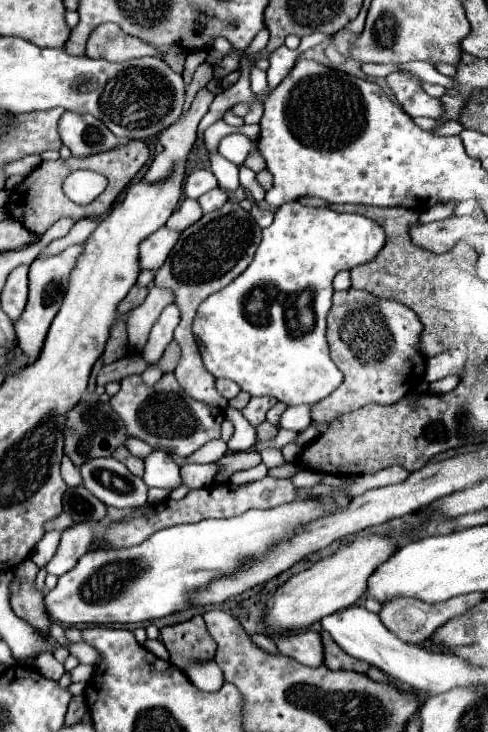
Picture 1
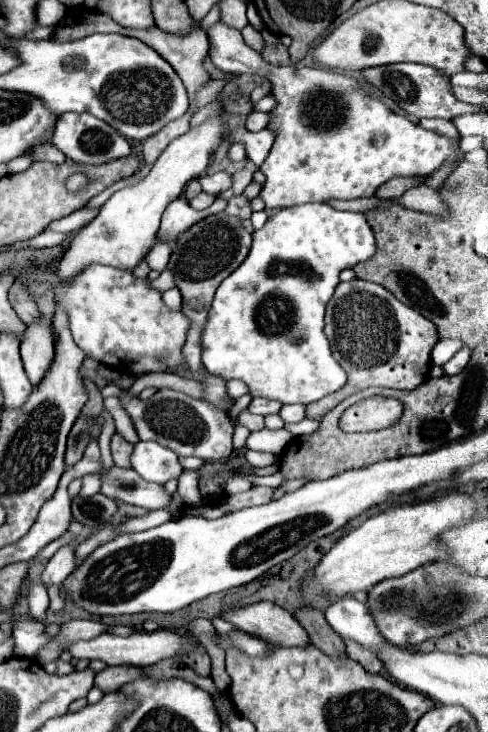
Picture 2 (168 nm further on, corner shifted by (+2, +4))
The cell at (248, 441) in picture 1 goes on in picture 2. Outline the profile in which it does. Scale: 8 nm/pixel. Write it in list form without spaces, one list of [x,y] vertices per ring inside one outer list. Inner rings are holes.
[[[259,430],[259,432],[251,432],[247,438],[247,446],[251,450],[259,450],[259,452],[271,452],[271,454],[281,454],[285,450],[285,446],[289,444],[293,436],[287,430]]]

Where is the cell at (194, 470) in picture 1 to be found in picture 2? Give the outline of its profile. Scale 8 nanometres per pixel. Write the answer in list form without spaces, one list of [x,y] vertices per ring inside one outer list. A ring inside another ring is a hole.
[[[183,470],[183,474],[179,476],[177,492],[183,496],[187,506],[201,504],[201,494],[197,490],[197,480],[199,480],[199,474],[195,470]]]

